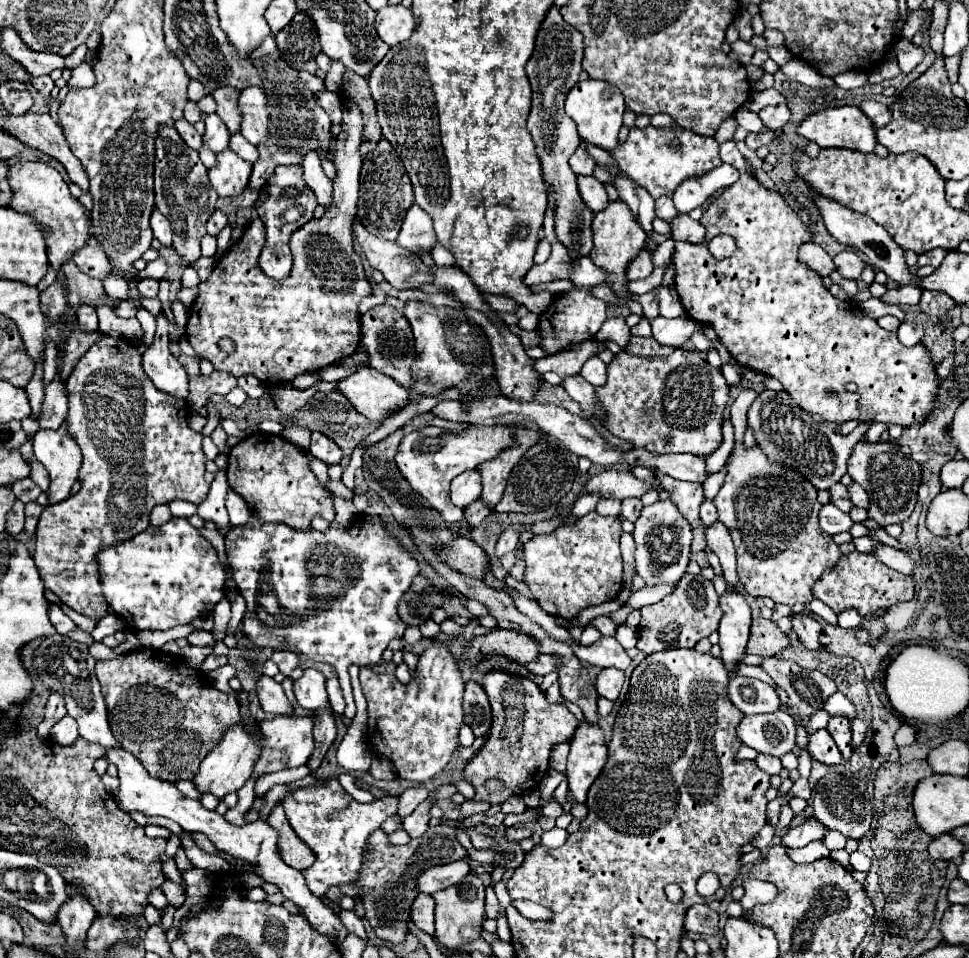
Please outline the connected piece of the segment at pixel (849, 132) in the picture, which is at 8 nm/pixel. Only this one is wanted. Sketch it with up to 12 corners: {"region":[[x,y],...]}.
{"region":[[856,106],[816,112],[798,134],[820,148],[866,154],[878,144]]}

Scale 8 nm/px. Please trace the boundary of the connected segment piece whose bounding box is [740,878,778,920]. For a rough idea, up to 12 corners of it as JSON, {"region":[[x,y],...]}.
{"region":[[744,880],[746,894],[740,900],[742,918],[750,920],[752,906],[778,896],[774,884]]}

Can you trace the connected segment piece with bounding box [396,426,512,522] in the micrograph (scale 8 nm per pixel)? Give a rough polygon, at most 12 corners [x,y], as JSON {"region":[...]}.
{"region":[[512,426],[402,438],[396,466],[408,484],[460,522],[452,478],[512,446]]}

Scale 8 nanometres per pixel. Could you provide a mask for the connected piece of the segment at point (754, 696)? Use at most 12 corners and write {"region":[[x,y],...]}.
{"region":[[732,676],[728,696],[742,714],[776,712],[774,688]]}

